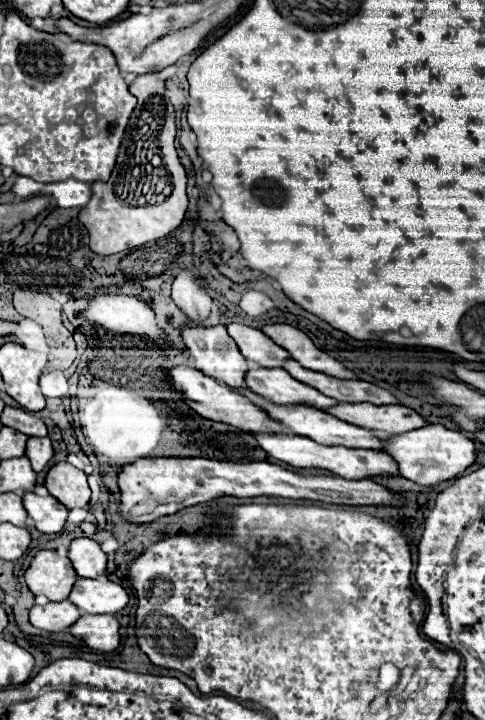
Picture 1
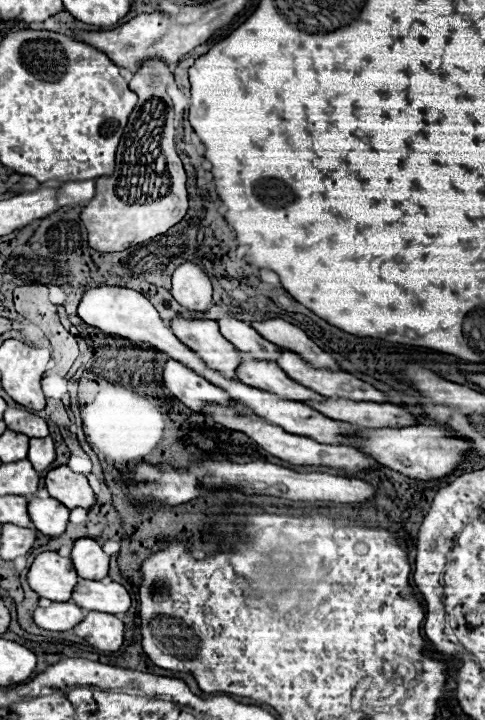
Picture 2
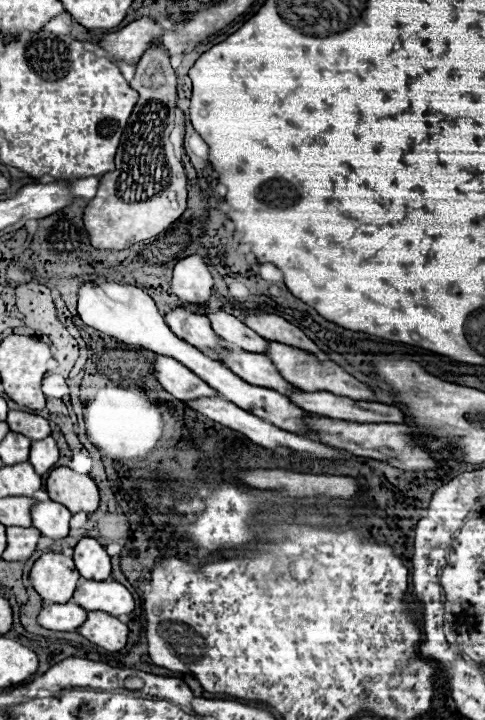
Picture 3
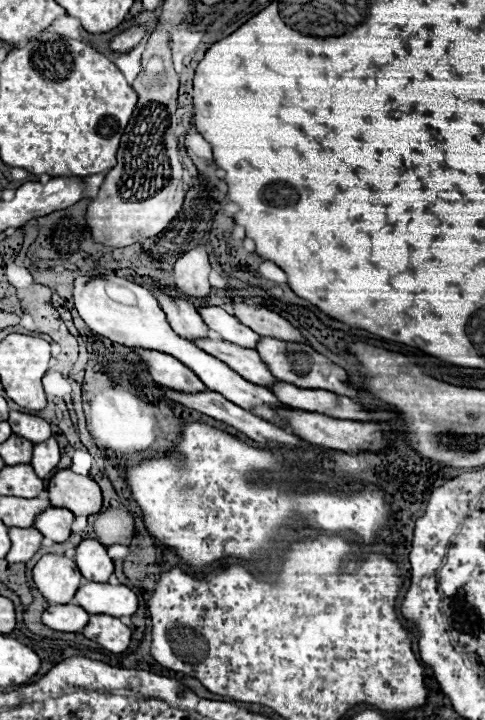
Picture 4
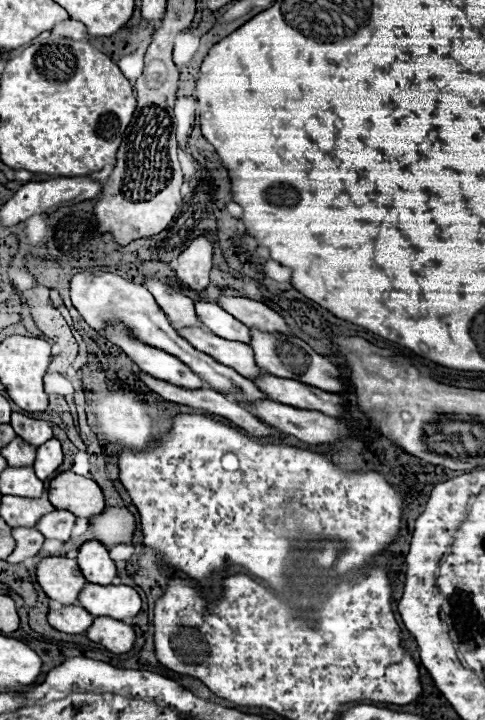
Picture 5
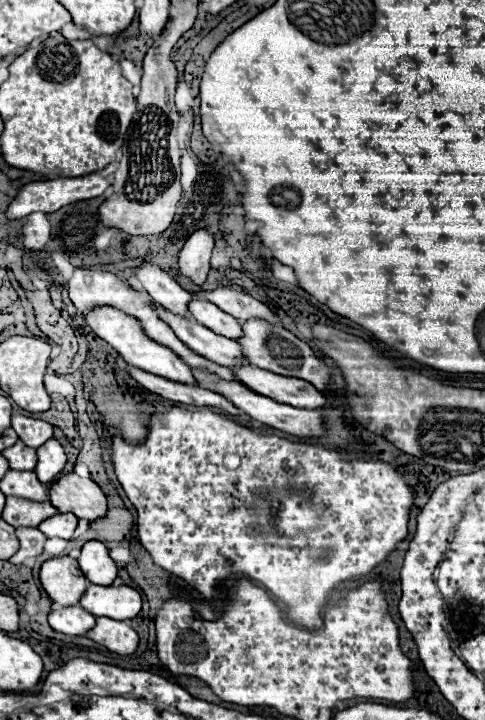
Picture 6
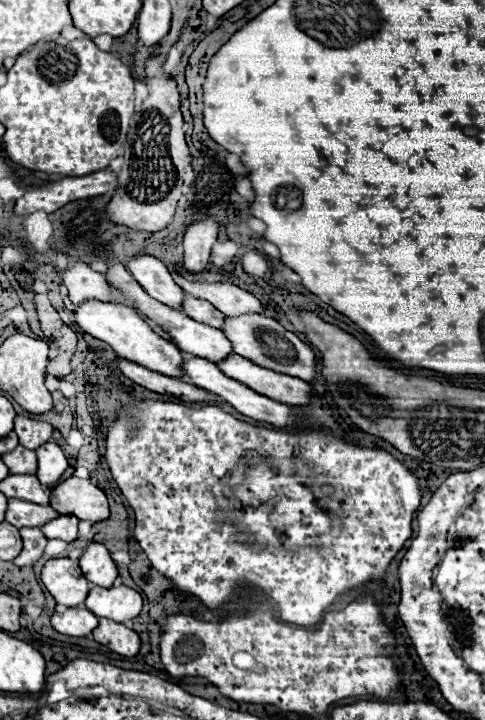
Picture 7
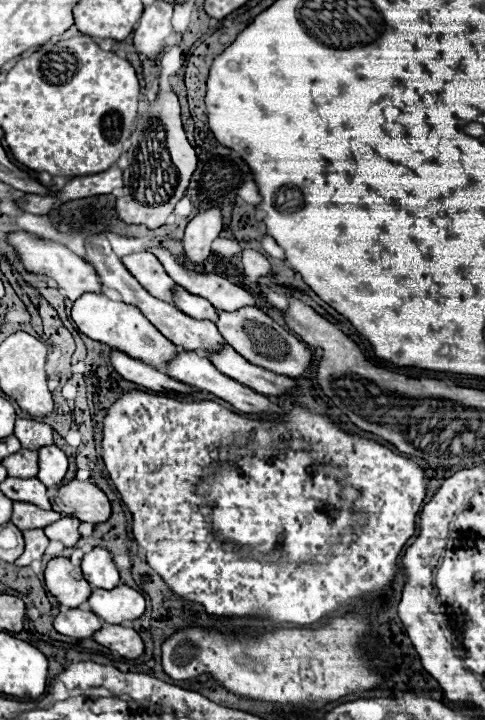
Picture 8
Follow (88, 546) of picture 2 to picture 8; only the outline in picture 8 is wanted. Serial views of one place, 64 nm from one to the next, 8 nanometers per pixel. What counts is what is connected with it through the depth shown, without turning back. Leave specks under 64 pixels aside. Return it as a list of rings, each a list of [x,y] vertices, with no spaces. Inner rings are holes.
[[[96,546],[90,554],[84,554],[82,572],[84,572],[84,578],[94,588],[112,590],[114,586],[118,586],[118,580],[120,580],[110,552],[100,546]]]

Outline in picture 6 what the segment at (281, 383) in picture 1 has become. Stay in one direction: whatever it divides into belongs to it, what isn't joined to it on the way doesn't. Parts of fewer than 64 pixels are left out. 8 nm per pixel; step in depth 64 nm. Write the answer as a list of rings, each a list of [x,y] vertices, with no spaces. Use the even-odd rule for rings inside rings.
[[[154,306],[154,310],[160,316],[160,320],[164,320],[176,332],[176,336],[188,348],[192,348],[192,352],[196,352],[220,366],[232,366],[232,364],[246,362],[246,356],[240,352],[238,342],[234,342],[226,336],[220,336],[220,334],[208,330],[206,326],[192,322],[190,318],[176,316],[162,306]]]

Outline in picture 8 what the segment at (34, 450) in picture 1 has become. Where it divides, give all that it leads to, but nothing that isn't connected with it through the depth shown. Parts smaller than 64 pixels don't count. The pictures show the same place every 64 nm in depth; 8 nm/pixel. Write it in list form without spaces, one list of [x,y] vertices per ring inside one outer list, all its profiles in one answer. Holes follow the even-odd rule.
[[[54,444],[46,446],[46,448],[40,448],[38,454],[40,454],[40,460],[38,460],[38,464],[40,464],[38,480],[42,484],[46,484],[48,488],[60,484],[64,474],[66,474],[66,470],[68,470],[66,454],[60,448],[56,448]]]

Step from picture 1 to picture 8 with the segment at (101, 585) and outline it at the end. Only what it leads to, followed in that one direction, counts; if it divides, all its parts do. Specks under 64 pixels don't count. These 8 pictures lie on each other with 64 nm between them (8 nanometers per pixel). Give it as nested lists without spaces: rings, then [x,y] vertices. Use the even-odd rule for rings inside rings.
[[[116,586],[112,590],[96,588],[88,604],[90,604],[90,610],[108,624],[138,620],[146,610],[144,596],[130,586]]]

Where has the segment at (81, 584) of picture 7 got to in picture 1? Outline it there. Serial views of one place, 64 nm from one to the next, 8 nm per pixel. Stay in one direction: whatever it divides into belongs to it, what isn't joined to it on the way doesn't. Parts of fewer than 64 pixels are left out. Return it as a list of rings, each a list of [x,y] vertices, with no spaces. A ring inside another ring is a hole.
[[[40,550],[24,578],[36,596],[44,594],[52,602],[62,602],[76,582],[76,572],[68,558],[62,558],[52,550]]]

